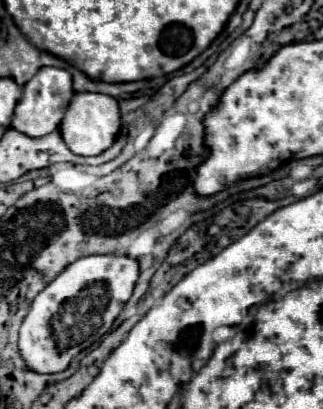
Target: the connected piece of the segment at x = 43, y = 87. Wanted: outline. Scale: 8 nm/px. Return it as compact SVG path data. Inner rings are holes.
M40 68L38 74L30 82L24 84L24 96L22 96L20 104L16 106L16 112L12 118L12 128L16 128L18 132L22 132L26 136L32 136L32 138L40 138L40 136L46 136L46 134L58 130L72 96L74 96L72 74L68 70Z

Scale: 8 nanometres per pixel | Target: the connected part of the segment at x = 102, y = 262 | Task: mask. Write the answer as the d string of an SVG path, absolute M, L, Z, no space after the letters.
M86 256L72 262L32 302L20 326L18 350L26 366L38 374L56 374L106 332L132 296L138 280L138 262L128 256Z

